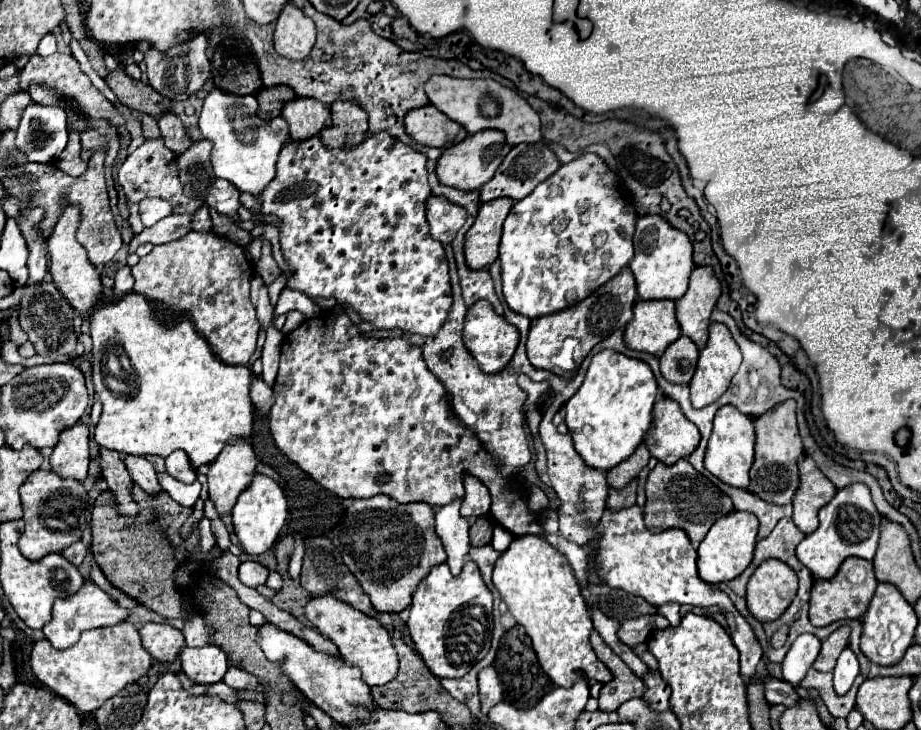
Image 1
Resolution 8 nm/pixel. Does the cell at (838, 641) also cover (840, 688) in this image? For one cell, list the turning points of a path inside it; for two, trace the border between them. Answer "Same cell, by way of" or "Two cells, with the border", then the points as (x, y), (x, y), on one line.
Two cells, with the border (832, 672), (835, 669), (837, 660), (839, 659), (841, 652), (843, 652), (843, 650), (845, 650), (845, 648), (848, 647)

